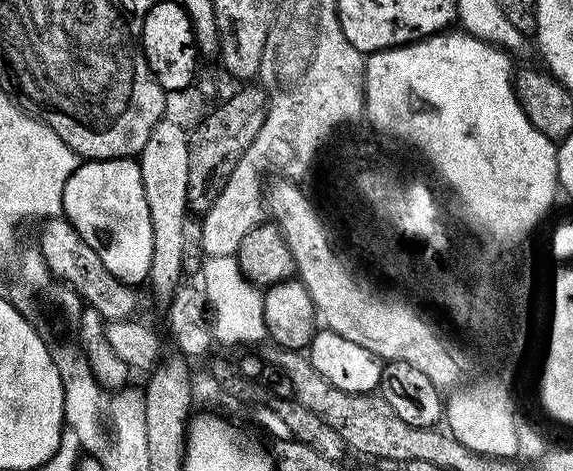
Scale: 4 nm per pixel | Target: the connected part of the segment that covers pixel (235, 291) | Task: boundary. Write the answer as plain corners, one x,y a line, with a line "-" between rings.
213,256
213,257
207,257
204,262
203,262
203,267
201,268
201,272
199,274
200,280
203,279
201,288
203,293
207,297
207,302
208,302
208,308
210,309
210,312
212,313
211,318
212,318
212,338
219,344
219,342
223,345
243,345
239,347
245,347
248,345
245,345
247,343
257,343
261,340
263,342
266,340
266,337
268,336
267,334
267,329
266,329
266,320
264,319
264,305
263,305
263,295
262,292
250,281
246,279
244,276
243,272
240,270
240,265
239,265
239,260
236,256
231,257
231,256

